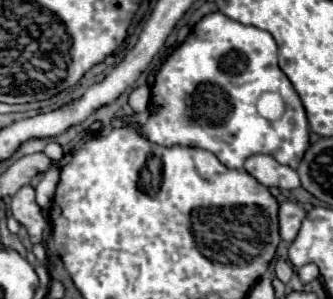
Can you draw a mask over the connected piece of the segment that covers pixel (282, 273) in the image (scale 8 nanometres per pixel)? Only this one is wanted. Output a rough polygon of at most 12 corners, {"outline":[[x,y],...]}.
{"outline":[[277,259],[275,273],[283,283],[291,279],[293,267]]}

